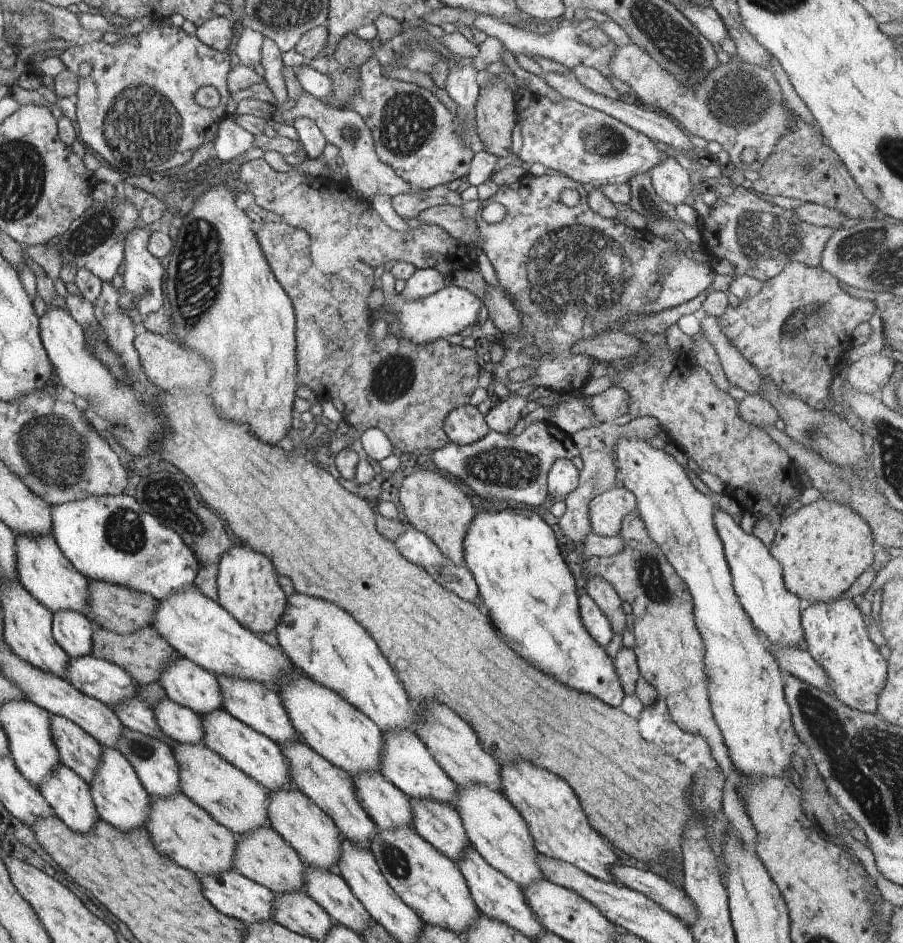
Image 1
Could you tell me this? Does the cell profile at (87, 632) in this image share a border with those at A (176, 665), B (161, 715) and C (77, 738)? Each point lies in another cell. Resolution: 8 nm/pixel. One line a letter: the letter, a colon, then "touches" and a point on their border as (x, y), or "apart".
A: apart
B: apart
C: apart

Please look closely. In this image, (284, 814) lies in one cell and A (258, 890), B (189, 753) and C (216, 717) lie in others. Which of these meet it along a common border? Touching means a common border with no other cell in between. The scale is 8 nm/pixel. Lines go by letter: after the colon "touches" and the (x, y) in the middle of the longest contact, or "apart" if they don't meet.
A: apart
B: touches (267, 808)
C: touches (280, 788)

